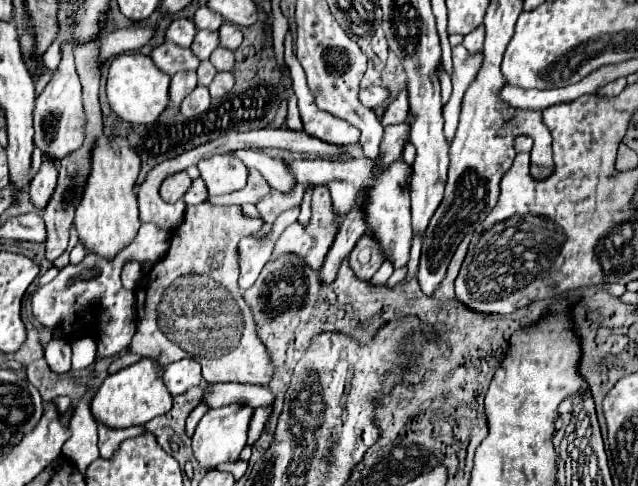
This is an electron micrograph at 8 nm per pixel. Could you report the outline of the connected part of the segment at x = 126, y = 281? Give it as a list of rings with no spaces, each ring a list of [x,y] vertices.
[[[135,262],[127,264],[127,268],[123,268],[123,272],[121,272],[123,286],[127,290],[135,290],[135,286],[137,286],[139,280],[141,280],[141,264],[135,264]]]

